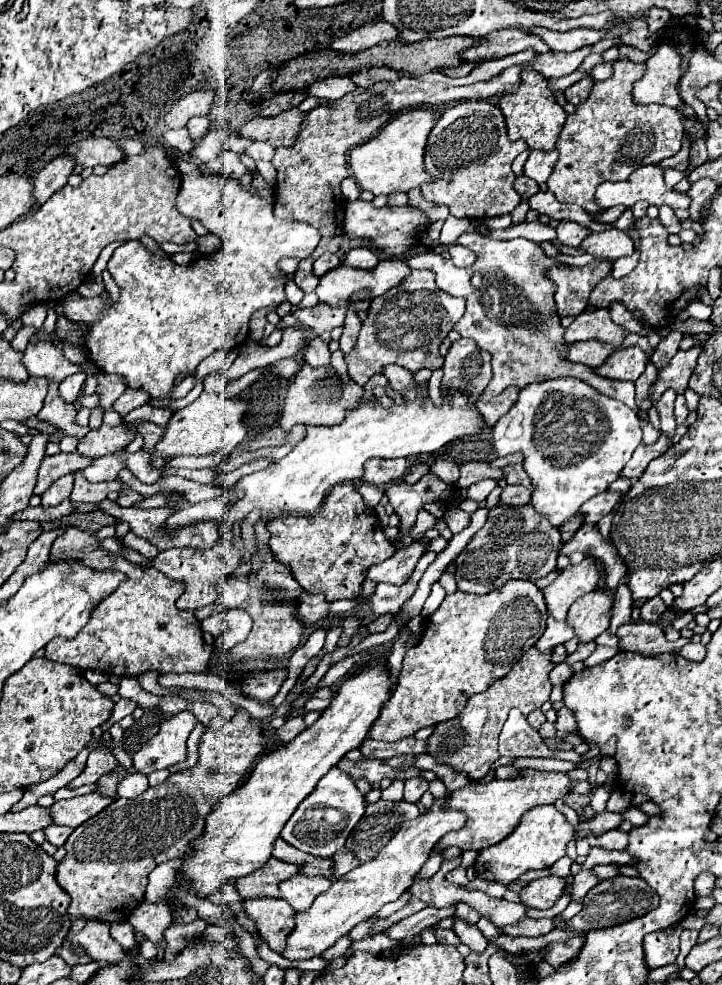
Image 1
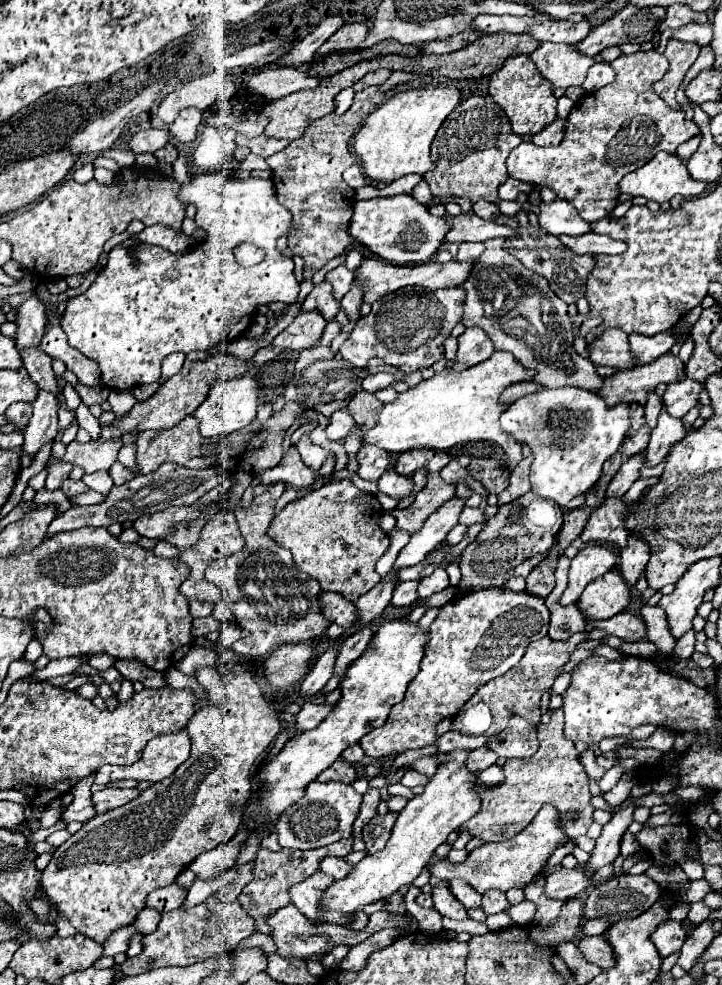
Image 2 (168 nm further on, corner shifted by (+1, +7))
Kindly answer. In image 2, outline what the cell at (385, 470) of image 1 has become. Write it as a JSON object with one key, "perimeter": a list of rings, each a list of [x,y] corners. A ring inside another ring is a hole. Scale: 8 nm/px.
{"perimeter":[[[361,446],[357,452],[357,462],[359,462],[359,476],[363,480],[379,480],[381,474],[385,474],[387,470],[393,468],[393,456],[389,452],[385,452],[383,448],[377,446]]]}

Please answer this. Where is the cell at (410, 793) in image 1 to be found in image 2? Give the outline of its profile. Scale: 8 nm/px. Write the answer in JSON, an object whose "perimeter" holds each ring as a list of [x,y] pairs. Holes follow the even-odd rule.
{"perimeter":[[[409,770],[409,772],[405,772],[405,774],[403,774],[403,778],[401,778],[401,784],[403,784],[403,786],[407,786],[407,788],[425,786],[427,782],[429,782],[429,778],[427,778],[425,774],[419,774],[419,772],[415,772],[415,770]]]}

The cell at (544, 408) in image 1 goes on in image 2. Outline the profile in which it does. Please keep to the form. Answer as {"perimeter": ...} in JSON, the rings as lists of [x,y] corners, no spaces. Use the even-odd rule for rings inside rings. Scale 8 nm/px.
{"perimeter":[[[575,386],[539,388],[501,414],[501,428],[531,448],[535,458],[529,478],[531,492],[565,508],[601,478],[603,464],[621,448],[631,430],[631,406],[627,402],[607,406],[597,392]]]}

